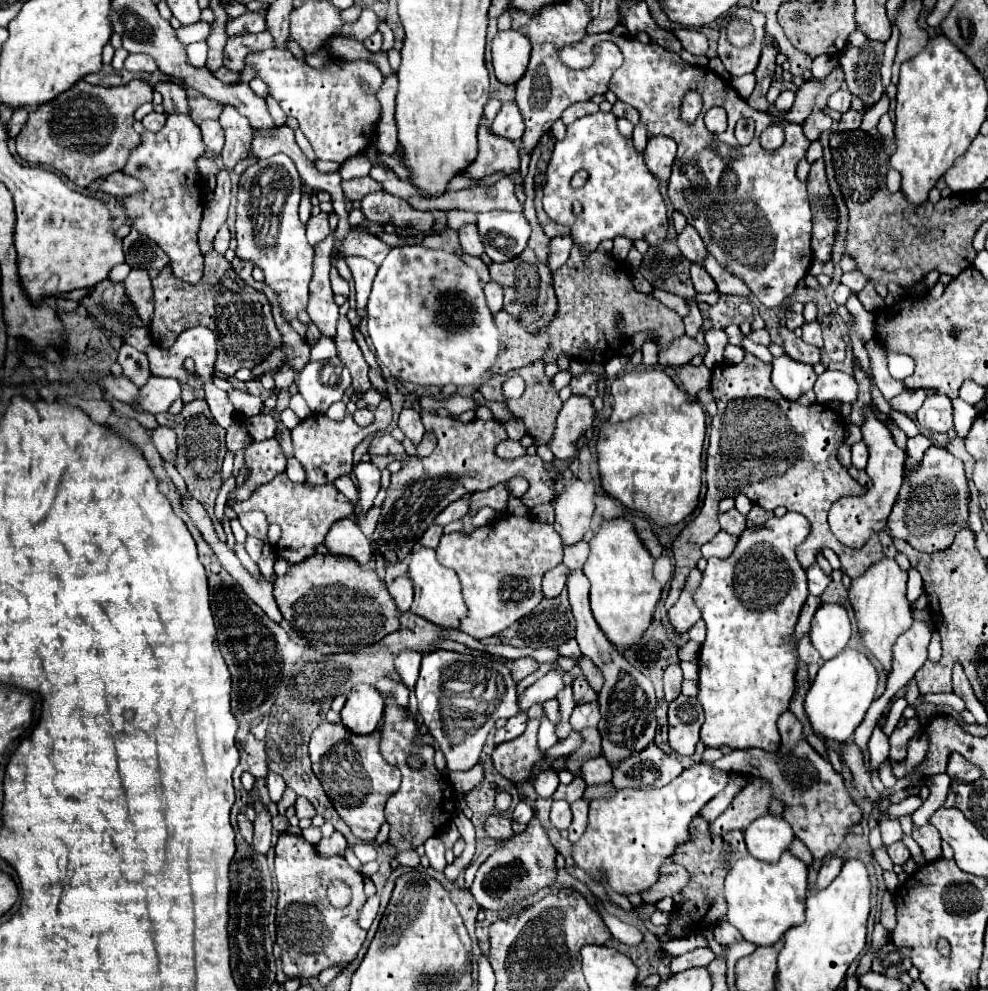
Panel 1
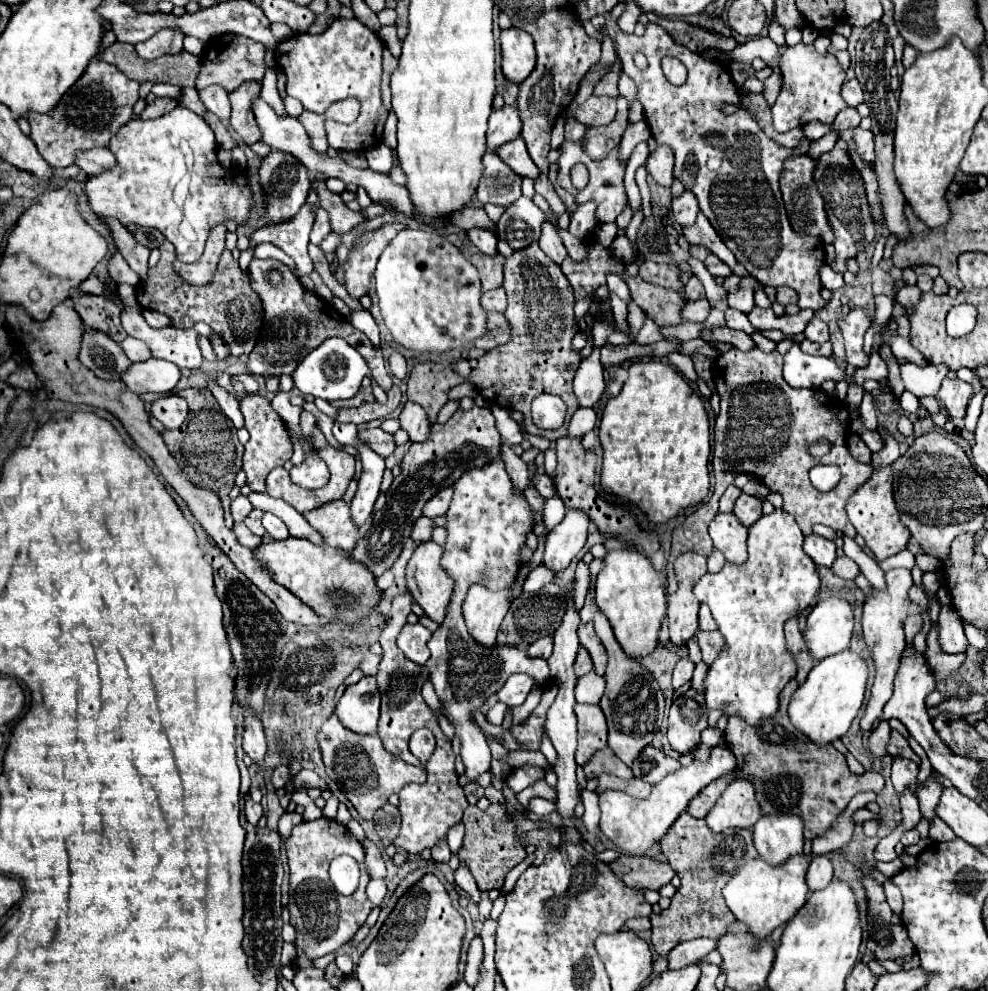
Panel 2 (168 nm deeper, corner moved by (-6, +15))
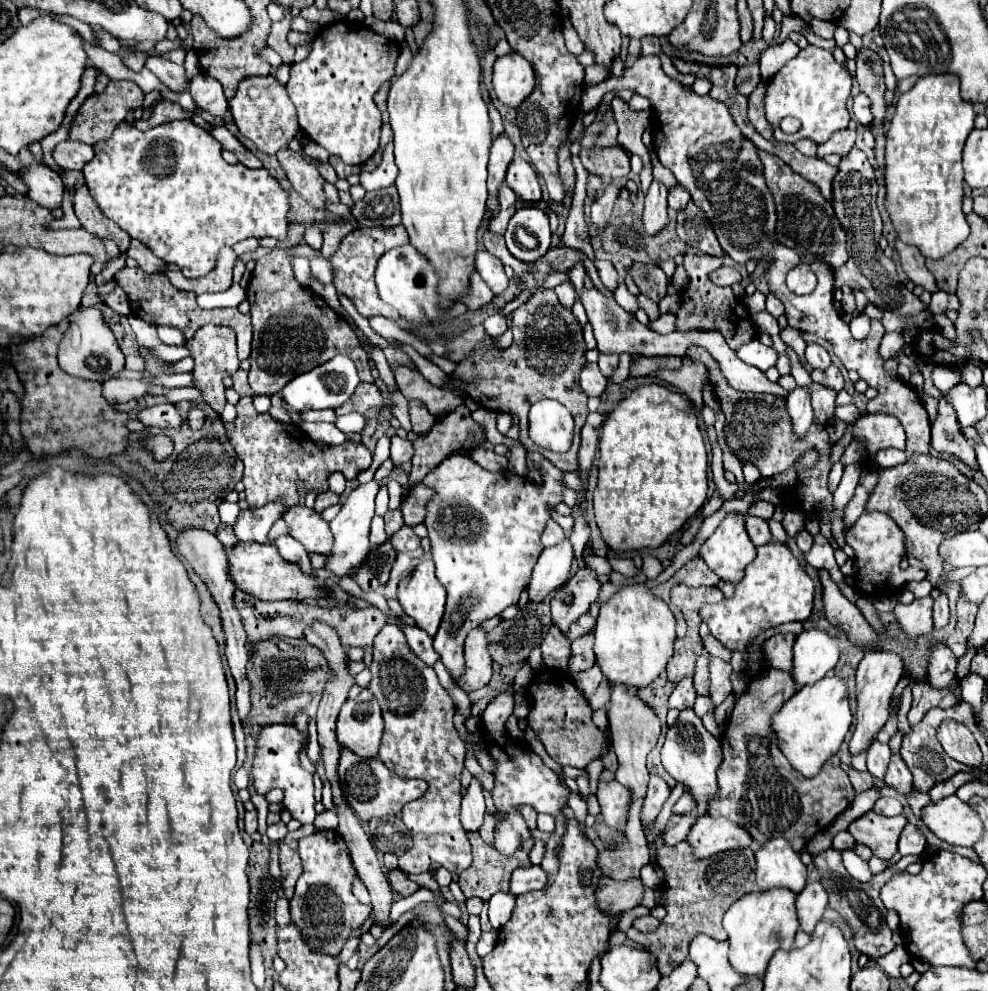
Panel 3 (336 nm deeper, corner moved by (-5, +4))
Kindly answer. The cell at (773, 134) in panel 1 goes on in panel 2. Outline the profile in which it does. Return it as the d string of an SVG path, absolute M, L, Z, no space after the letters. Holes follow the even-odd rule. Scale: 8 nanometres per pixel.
M795 44L787 46L781 60L781 92L771 108L773 112L773 126L777 132L789 132L797 126L805 126L809 120L819 120L821 124L831 124L835 116L847 108L845 100L841 98L841 86L845 82L845 70L837 62L835 54L819 54L811 44Z

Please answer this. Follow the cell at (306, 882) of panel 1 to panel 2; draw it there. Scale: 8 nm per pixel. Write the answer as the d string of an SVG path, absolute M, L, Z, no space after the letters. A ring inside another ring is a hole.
M329 818L297 824L285 844L285 850L289 858L289 870L291 870L289 912L291 912L291 924L297 930L297 946L303 948L303 952L311 960L315 960L347 944L355 936L355 932L365 924L369 912L373 910L373 904L365 894L365 886L369 882L367 868L363 862L365 852L361 842L347 830L347 826ZM339 854L353 856L361 868L361 882L351 896L341 896L329 880L329 872L327 872L329 862Z

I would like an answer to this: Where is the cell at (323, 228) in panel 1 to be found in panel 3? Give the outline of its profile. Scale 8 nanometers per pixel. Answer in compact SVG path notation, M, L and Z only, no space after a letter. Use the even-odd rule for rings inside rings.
M310 227L306 233L304 233L304 241L312 247L312 249L320 249L322 247L322 233L320 233L320 229L316 229L316 227Z

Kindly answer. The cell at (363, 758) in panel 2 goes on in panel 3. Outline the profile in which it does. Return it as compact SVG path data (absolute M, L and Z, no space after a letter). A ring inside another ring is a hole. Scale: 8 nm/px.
M340 747L340 763L338 763L338 779L346 801L354 809L354 813L362 821L370 821L374 817L396 815L408 801L414 801L426 793L426 781L422 779L404 779L392 773L378 757L362 759L352 751Z

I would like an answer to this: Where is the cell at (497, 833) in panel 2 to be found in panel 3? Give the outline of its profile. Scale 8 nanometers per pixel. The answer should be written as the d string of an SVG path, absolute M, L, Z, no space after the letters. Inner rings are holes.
M478 831L468 833L468 839L470 839L470 843L472 843L472 857L474 857L474 861L472 861L472 865L470 865L466 871L460 873L460 879L458 879L458 885L460 885L462 893L464 893L468 899L470 899L470 897L478 897L478 899L482 899L482 901L488 901L494 893L498 893L498 891L508 891L508 883L510 883L512 871L518 869L518 867L530 867L530 865L532 865L530 859L528 859L530 849L534 847L534 839L532 839L532 837L530 837L526 843L522 843L522 845L518 847L518 851L516 851L514 855L510 855L510 857L506 857L506 855L502 857L494 845L484 843L482 837L478 835Z

